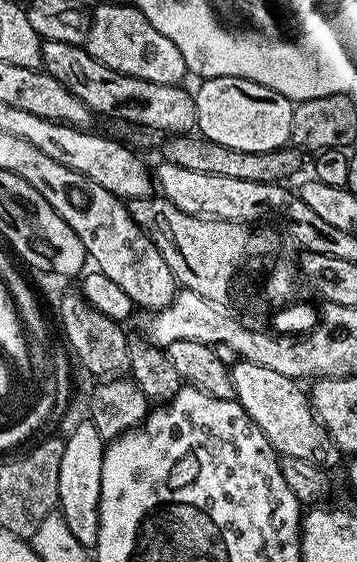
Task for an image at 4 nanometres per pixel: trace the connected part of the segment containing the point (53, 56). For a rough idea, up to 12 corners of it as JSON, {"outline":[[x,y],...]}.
{"outline":[[43,41],[41,69],[95,115],[189,135],[185,85],[100,64],[85,45]]}

